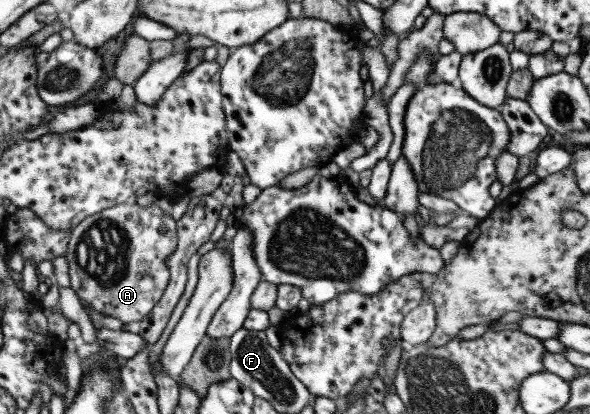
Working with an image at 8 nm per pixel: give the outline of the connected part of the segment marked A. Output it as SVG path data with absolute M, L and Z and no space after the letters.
M129 200L90 215L71 230L65 259L69 262L69 287L75 290L81 303L87 302L97 312L120 319L121 323L136 326L143 316L151 313L153 306L163 297L170 280L168 259L177 247L177 222L171 213L151 204L141 207Z

